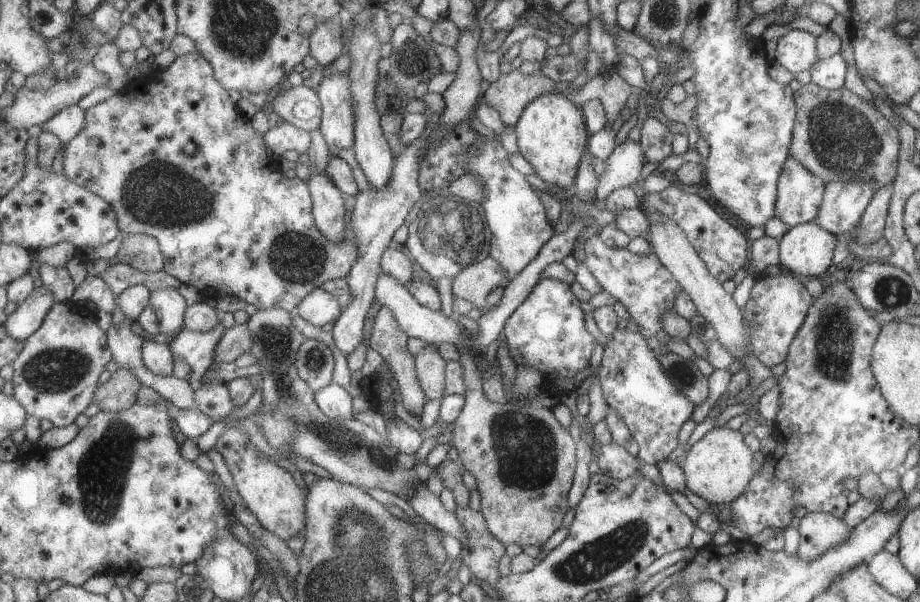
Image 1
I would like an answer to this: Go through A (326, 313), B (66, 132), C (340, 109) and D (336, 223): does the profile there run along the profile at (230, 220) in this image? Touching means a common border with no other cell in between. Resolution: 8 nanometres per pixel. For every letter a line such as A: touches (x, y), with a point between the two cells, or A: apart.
A: touches (306, 294)
B: touches (81, 129)
C: apart
D: touches (326, 237)

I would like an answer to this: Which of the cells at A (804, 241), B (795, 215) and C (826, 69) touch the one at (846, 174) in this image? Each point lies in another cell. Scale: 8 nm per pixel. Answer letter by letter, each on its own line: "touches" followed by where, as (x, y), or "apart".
A: apart
B: touches (806, 169)
C: touches (823, 87)

